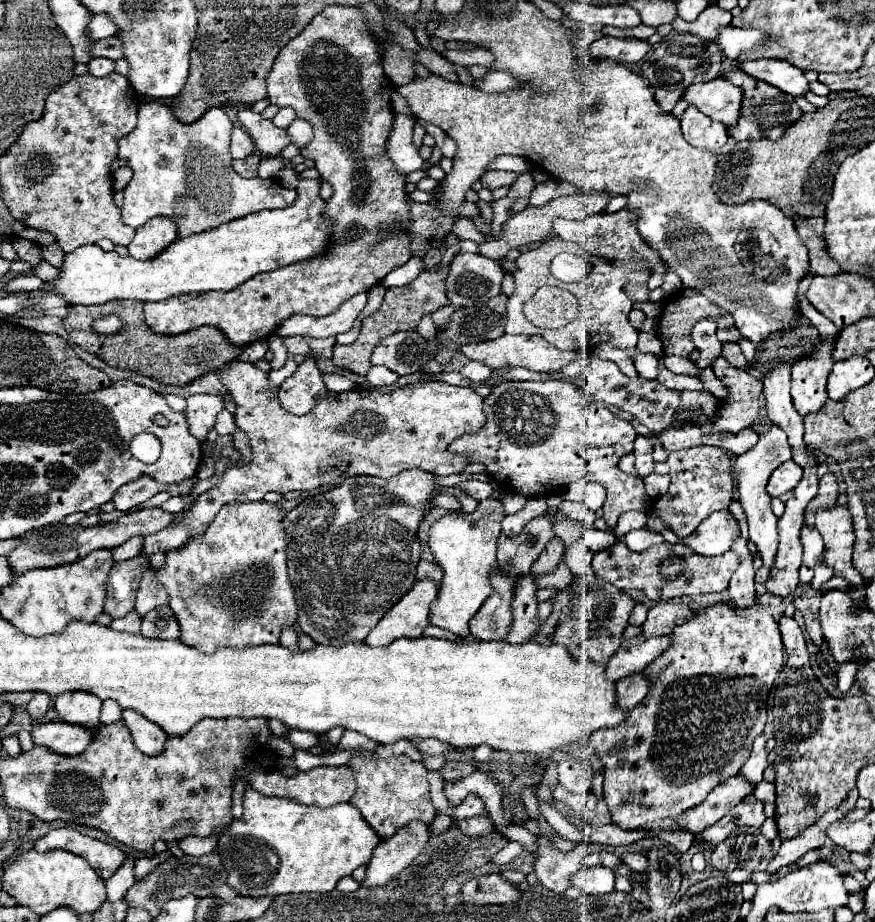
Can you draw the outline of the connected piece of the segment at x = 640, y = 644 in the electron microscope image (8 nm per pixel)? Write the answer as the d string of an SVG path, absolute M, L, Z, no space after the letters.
M636 636L636 638L624 640L622 646L618 648L618 652L612 656L612 660L606 666L608 680L620 680L638 670L642 672L670 644L672 644L672 636L656 636L656 638Z

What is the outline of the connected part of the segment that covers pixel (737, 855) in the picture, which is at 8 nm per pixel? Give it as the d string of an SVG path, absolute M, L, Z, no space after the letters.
M738 826L714 848L710 862L722 872L732 872L738 868L758 872L766 870L772 858L772 842L760 832L760 828Z

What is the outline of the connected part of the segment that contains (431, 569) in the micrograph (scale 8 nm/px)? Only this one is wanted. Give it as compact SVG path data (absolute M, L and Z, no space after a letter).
M420 560L420 562L418 562L418 572L416 572L416 578L418 578L418 580L430 578L430 580L434 580L436 584L440 584L440 580L442 580L442 568L440 568L436 562L426 562L426 560Z

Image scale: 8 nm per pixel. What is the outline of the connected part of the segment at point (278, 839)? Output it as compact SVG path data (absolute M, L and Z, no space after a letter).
M252 788L244 792L244 816L230 824L230 832L218 840L218 852L228 872L228 884L242 896L262 898L278 894L298 892L332 892L340 878L352 876L352 872L368 864L372 850L380 844L380 838L370 830L368 822L352 804L336 804L332 808L304 806L290 798L264 796Z

